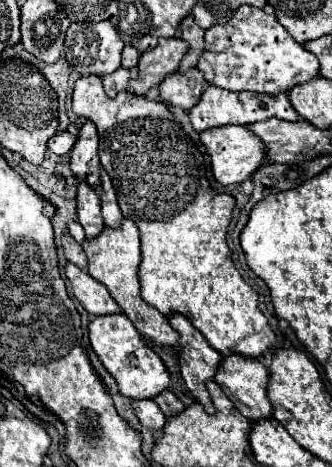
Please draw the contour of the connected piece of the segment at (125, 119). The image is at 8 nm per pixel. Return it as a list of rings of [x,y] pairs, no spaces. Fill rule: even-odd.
[[[96,75],[80,77],[74,83],[72,111],[78,117],[90,119],[98,127],[100,163],[112,179],[124,217],[132,219],[140,229],[142,299],[154,305],[166,317],[172,313],[184,315],[222,357],[228,357],[230,353],[238,353],[242,357],[262,357],[270,347],[276,347],[278,337],[270,329],[268,319],[258,309],[256,291],[240,277],[232,263],[226,231],[234,209],[234,197],[228,193],[216,193],[210,187],[206,177],[210,157],[200,143],[198,133],[192,127],[190,133],[184,133],[182,125],[176,123],[170,109],[160,101],[130,95],[126,91],[120,91],[114,99],[108,99],[102,87],[102,79]]]

